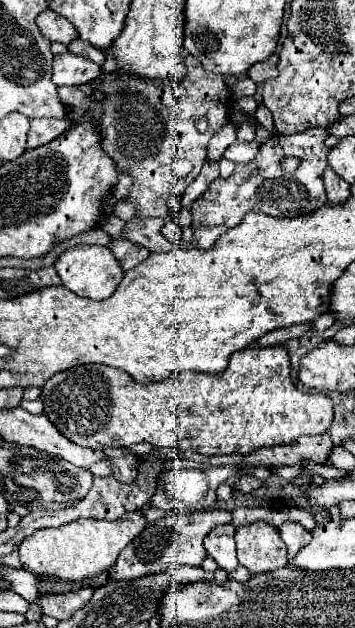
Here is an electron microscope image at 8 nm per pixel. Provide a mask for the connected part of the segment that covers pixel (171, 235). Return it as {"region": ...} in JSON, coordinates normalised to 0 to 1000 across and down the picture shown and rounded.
{"region":[[[470,355],[470,358],[459,358],[454,361],[454,371],[459,371],[459,377],[476,384],[476,387],[487,387],[487,390],[504,390],[504,384],[510,384],[510,361],[499,358],[499,355]]]}

